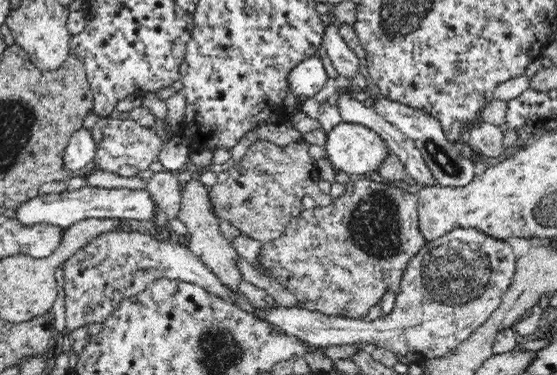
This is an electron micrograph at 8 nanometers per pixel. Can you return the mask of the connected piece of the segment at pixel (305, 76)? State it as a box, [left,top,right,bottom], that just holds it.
[289,55,329,96]

